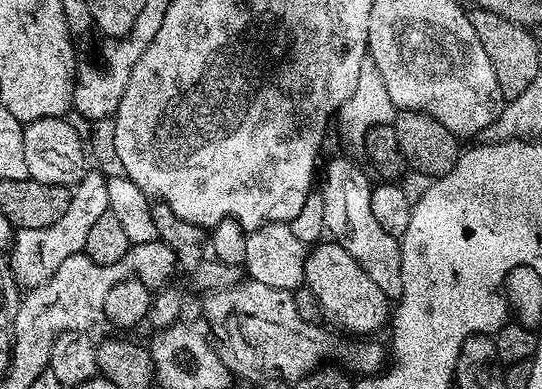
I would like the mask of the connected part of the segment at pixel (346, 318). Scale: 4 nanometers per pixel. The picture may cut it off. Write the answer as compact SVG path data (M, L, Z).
M323 241L318 245L312 246L306 252L304 261L304 279L305 287L312 291L313 296L317 299L320 316L325 320L328 319L335 327L340 327L343 331L348 331L351 337L371 337L388 326L389 323L389 297L384 294L383 290L369 277L345 249L341 249L338 243L334 241Z

